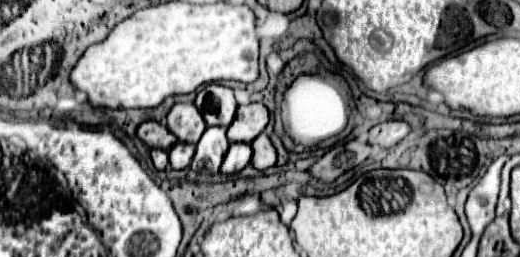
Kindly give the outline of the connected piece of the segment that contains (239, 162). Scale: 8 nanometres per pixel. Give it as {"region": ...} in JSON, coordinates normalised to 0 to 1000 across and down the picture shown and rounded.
{"region":[[[444,560],[440,568],[440,591],[437,591],[437,615],[429,623],[429,646],[425,646],[425,669],[429,677],[448,677],[448,669],[460,669],[467,661],[479,630],[483,630],[483,560]]]}

